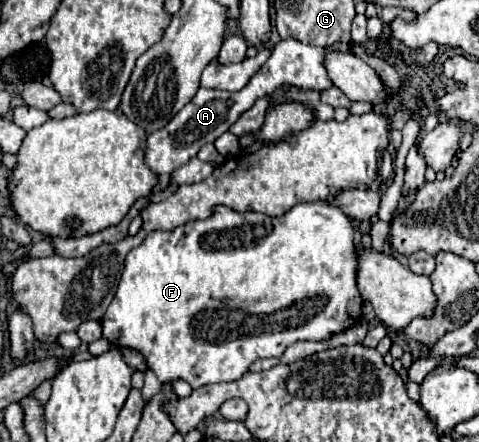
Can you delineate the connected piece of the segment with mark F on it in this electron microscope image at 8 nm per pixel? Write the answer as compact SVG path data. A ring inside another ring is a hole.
M328 200L300 202L280 218L272 218L258 212L238 214L234 210L226 210L226 206L218 206L218 210L214 210L214 214L206 222L190 222L186 226L178 226L178 230L172 232L150 232L138 248L130 250L124 262L122 280L118 284L114 300L108 306L106 314L102 316L102 336L118 348L130 348L140 352L146 358L148 368L158 376L162 384L186 380L192 388L200 388L214 382L238 380L242 374L248 372L248 366L258 358L272 358L272 356L280 358L282 352L298 340L326 340L338 332L348 330L360 320L362 298L356 282L358 262L354 258L354 252L356 250L354 250L352 222L336 204Z

